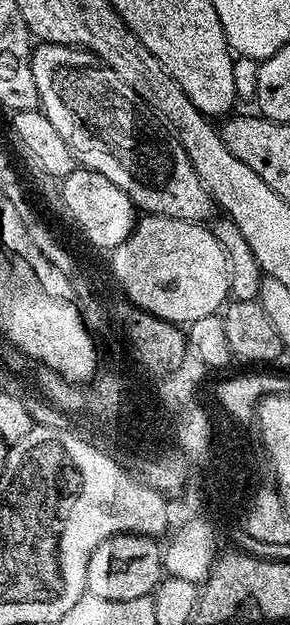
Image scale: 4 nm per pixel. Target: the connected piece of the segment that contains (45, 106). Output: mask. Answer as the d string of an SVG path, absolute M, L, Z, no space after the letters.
M42 42L33 49L30 61L32 62L32 78L36 78L36 90L38 91L38 103L41 111L45 112L48 122L52 122L52 126L56 126L56 131L60 134L60 138L64 138L64 142L68 142L75 161L81 167L91 168L94 172L104 174L104 178L108 178L108 182L116 182L116 186L120 186L120 190L124 190L124 194L128 194L128 198L132 198L135 209L141 210L143 213L167 216L173 220L192 220L195 222L209 221L215 215L215 213L213 214L213 212L216 212L214 199L210 197L208 190L200 182L200 178L196 174L188 154L184 154L184 146L180 146L180 142L174 139L173 135L167 131L162 121L154 115L154 111L139 98L136 90L131 90L128 86L124 86L124 82L120 82L120 78L116 78L114 71L106 67L99 56L93 56L92 53L80 48L71 48L69 44Z

